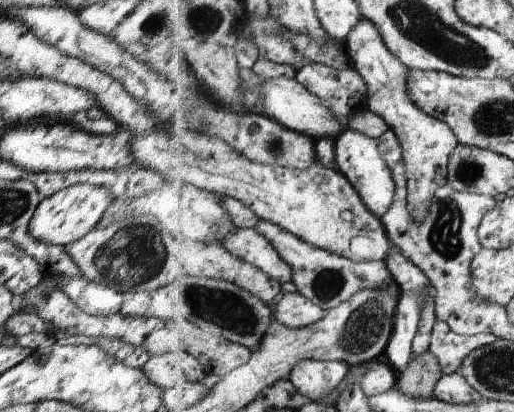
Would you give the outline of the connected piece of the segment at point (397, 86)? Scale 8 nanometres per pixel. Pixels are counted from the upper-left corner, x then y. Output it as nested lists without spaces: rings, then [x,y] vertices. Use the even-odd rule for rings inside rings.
[[[368,18],[350,30],[346,37],[346,48],[367,85],[368,108],[383,117],[389,129],[393,129],[401,141],[405,153],[408,179],[408,201],[410,213],[421,222],[429,214],[429,203],[437,189],[448,184],[448,160],[459,144],[446,122],[422,111],[413,102],[407,88],[409,67],[396,57],[384,41],[378,26]]]

